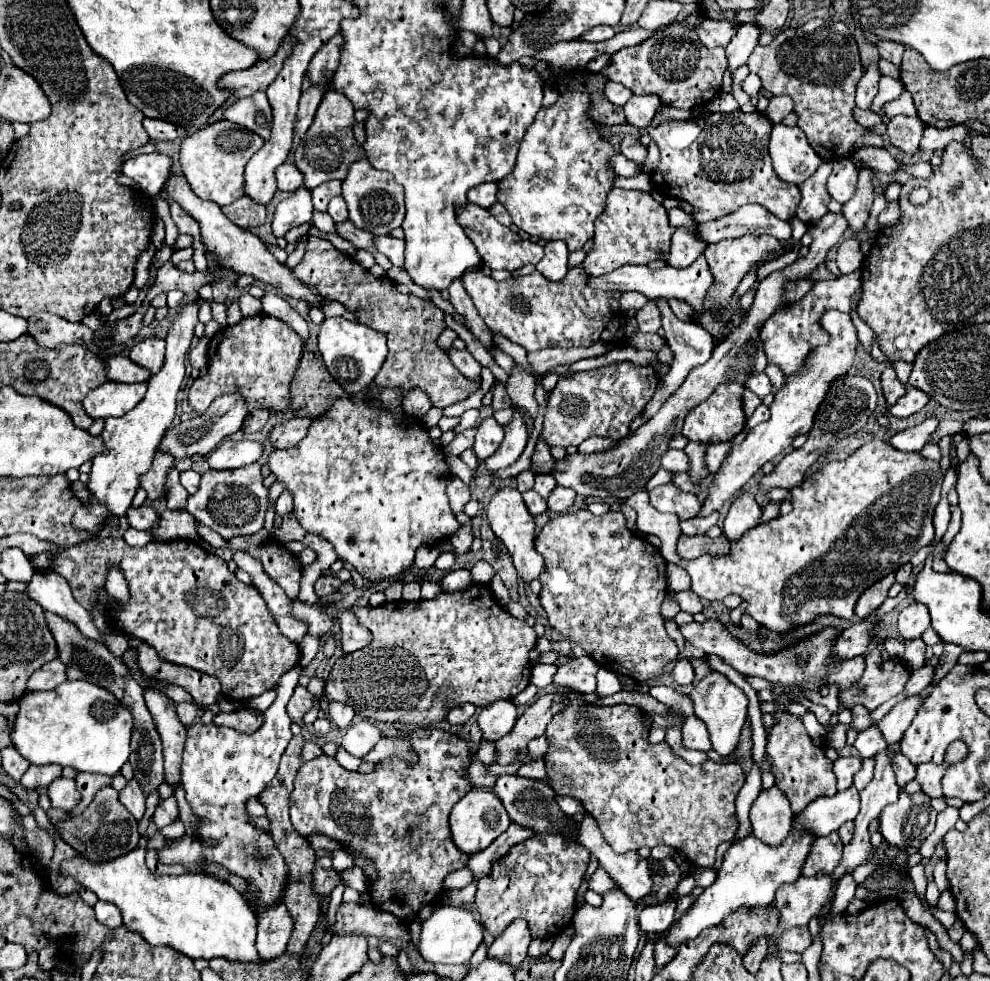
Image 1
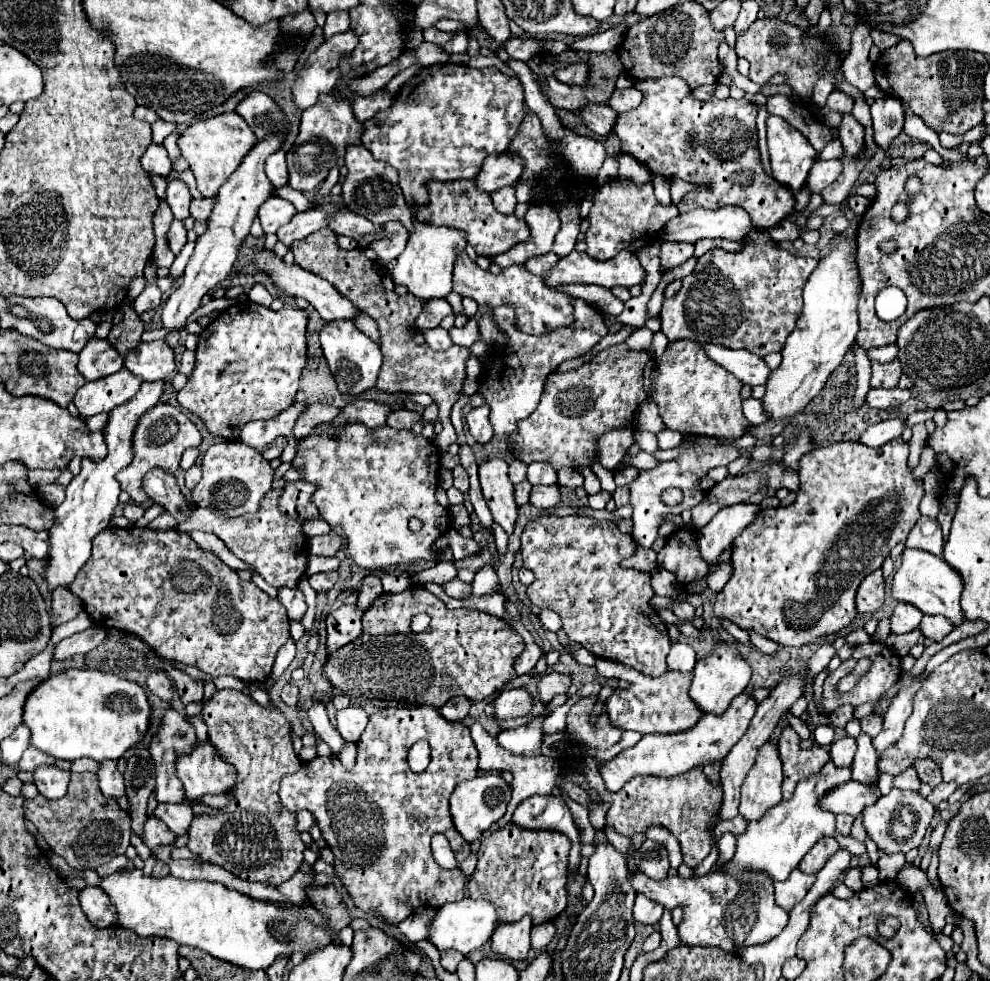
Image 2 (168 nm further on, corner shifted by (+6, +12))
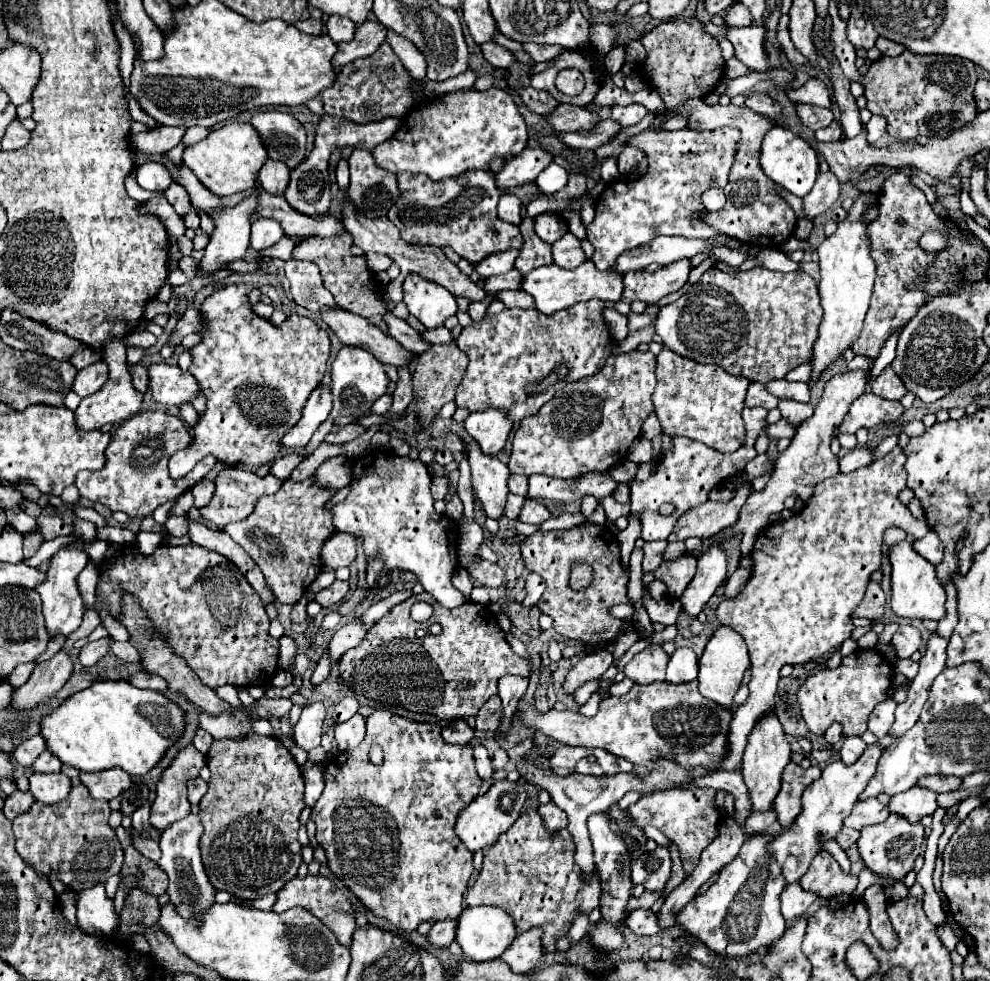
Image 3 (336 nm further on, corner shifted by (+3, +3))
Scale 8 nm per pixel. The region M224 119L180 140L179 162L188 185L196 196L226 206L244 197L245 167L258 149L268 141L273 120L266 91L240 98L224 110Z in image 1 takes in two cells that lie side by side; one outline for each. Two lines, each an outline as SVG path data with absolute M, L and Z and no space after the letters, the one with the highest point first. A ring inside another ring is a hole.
M259 91L252 96L236 100L223 114L223 118L228 122L255 132L264 141L270 138L273 115L266 91Z
M220 120L197 131L188 132L180 140L179 162L188 185L196 196L226 206L244 197L245 167L264 139L243 126Z

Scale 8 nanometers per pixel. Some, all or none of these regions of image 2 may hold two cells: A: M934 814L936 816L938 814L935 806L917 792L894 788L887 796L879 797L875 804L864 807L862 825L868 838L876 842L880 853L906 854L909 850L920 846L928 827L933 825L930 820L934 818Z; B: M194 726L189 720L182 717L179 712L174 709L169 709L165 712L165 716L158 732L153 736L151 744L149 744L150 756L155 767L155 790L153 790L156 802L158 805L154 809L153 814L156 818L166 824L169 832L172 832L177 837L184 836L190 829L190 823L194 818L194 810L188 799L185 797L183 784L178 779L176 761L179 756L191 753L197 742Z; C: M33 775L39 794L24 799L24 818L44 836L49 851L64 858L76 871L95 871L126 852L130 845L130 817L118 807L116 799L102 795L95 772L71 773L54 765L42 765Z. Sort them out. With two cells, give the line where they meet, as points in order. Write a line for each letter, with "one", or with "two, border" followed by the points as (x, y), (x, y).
A: one
B: two, border (187, 799), (179, 803), (158, 803)
C: two, border (71, 773), (66, 791), (61, 797), (49, 799), (39, 792)

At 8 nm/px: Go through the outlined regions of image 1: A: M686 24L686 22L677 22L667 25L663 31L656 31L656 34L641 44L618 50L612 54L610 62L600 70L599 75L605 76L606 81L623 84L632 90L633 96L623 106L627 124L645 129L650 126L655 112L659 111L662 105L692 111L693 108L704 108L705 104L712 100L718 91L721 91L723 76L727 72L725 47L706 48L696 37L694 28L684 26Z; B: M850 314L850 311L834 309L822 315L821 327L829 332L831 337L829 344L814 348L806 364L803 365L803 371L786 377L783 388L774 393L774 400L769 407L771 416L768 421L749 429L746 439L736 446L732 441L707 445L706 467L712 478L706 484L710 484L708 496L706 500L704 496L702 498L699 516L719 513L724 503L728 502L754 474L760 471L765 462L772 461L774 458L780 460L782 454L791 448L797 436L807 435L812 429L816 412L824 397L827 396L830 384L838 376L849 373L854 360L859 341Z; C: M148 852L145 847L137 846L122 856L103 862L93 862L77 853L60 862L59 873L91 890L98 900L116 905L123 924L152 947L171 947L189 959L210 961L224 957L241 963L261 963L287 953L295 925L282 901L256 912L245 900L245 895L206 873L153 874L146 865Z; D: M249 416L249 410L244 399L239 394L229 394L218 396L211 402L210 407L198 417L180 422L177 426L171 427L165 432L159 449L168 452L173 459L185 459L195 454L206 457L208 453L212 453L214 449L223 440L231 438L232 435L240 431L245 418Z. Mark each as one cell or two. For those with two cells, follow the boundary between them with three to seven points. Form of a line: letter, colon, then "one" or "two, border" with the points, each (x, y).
A: two, border (633, 94), (652, 92), (660, 99), (662, 104)
B: two, border (733, 445), (721, 461), (712, 476)
C: two, border (256, 912), (254, 944), (258, 957), (262, 961)
D: one

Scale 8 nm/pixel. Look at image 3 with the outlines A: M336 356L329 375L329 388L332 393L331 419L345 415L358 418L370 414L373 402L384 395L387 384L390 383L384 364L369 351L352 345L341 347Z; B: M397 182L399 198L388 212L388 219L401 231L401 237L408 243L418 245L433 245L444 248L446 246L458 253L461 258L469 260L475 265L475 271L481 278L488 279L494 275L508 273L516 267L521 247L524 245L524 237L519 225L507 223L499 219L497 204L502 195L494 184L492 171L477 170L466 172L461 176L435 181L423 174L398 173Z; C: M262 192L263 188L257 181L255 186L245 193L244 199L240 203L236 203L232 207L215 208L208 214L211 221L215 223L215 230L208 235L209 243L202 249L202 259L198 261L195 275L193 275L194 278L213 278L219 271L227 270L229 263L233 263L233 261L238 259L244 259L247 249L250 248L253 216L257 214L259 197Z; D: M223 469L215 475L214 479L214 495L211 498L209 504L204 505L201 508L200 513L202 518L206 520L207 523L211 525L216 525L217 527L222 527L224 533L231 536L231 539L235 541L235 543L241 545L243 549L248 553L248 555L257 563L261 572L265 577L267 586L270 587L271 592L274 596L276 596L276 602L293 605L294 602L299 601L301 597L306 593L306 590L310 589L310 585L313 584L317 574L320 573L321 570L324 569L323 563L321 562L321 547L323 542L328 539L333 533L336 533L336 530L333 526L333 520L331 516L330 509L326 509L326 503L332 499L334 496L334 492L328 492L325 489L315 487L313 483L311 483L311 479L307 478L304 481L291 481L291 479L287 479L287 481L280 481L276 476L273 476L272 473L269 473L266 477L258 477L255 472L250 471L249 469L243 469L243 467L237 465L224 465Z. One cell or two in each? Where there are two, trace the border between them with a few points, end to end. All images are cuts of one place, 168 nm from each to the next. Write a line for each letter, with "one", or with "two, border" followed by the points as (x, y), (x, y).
A: one
B: two, border (519, 250), (510, 248), (506, 251), (494, 252), (475, 265)
C: one
D: two, border (284, 481), (275, 492), (262, 496), (253, 510), (242, 520), (227, 523), (222, 528)

